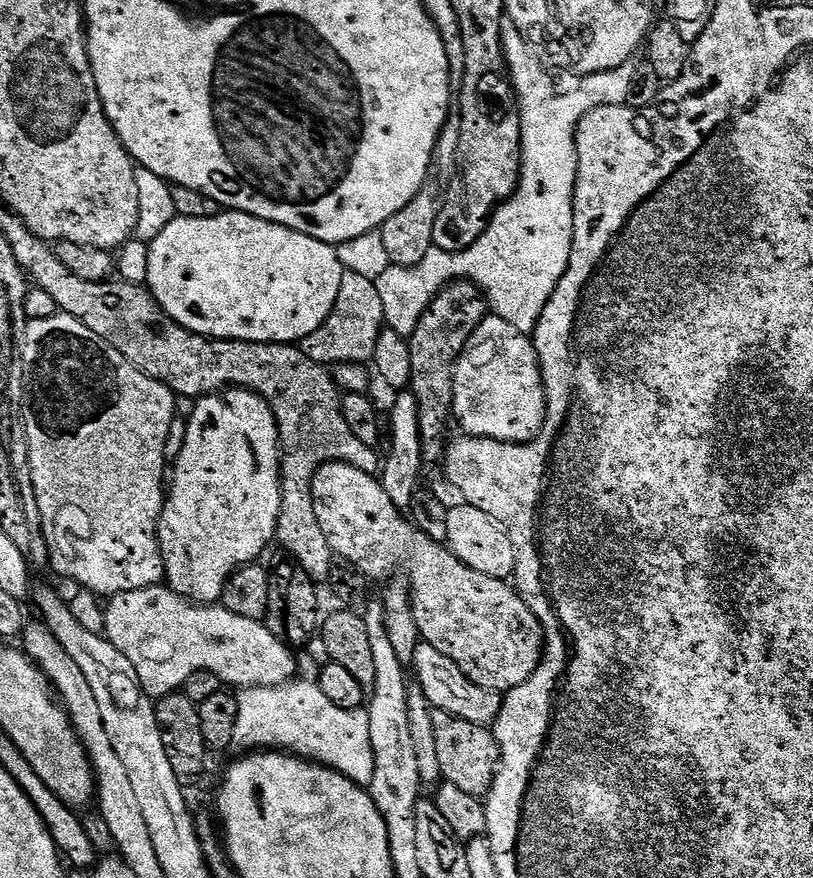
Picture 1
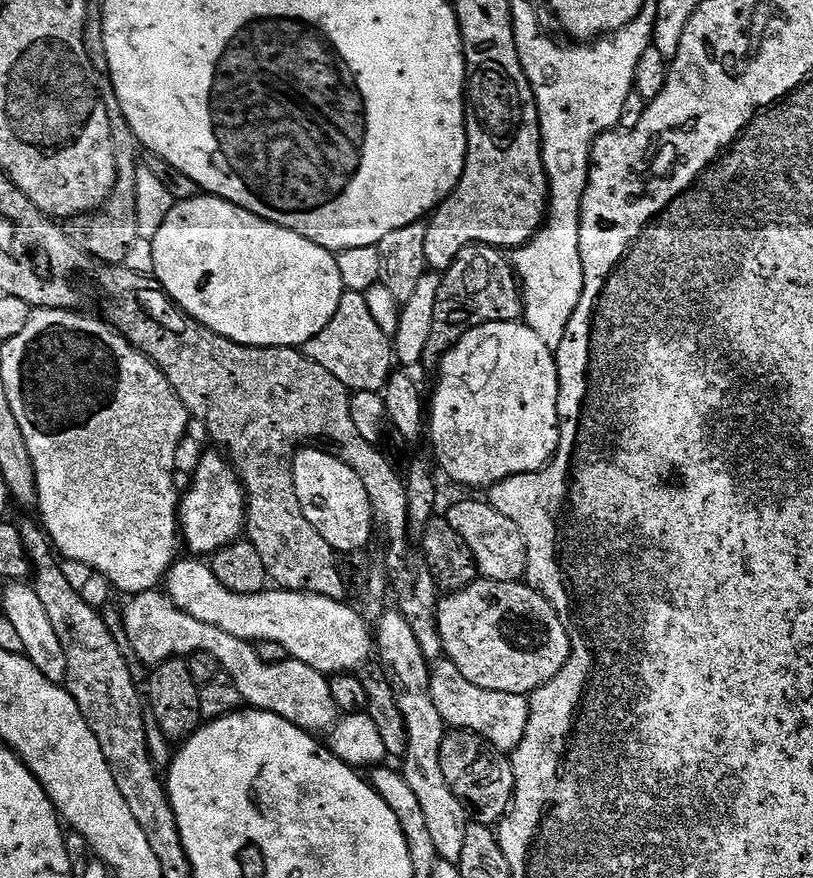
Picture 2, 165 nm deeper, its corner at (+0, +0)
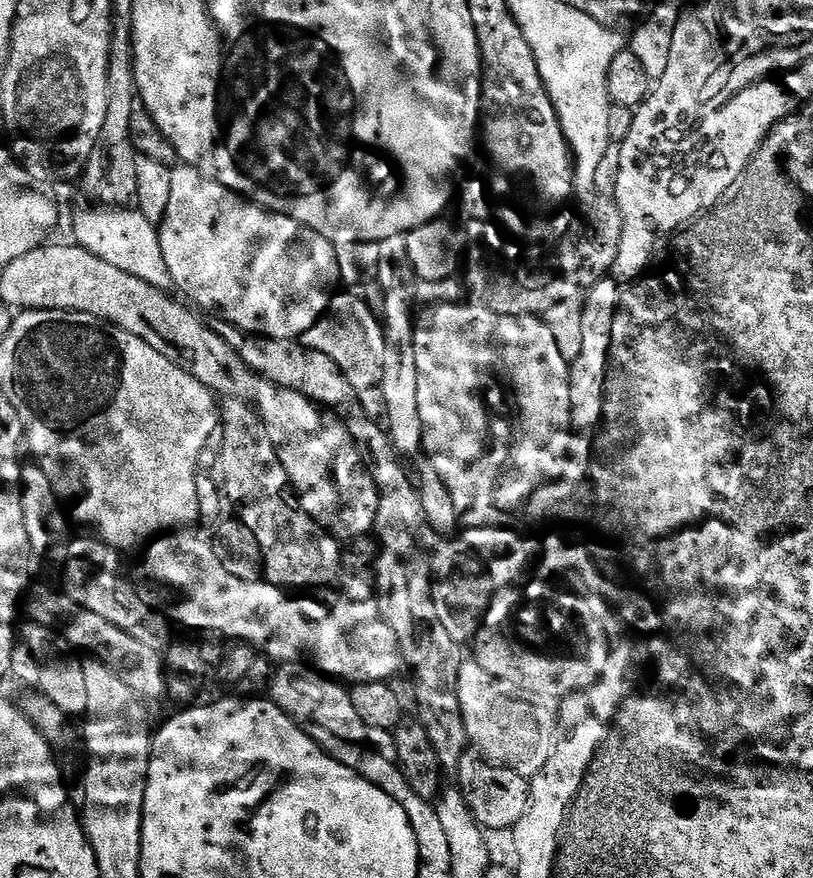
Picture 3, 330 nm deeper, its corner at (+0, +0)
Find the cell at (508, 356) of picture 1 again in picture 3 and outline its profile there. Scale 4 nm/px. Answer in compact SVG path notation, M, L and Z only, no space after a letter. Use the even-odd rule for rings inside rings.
M470 302L464 304L436 304L414 320L414 366L418 376L418 414L422 418L424 442L422 452L427 463L432 465L438 478L446 484L454 506L461 514L475 508L497 508L499 512L511 513L512 508L527 505L537 490L544 484L560 479L564 464L568 461L568 446L572 430L572 403L570 402L570 362L562 358L558 342L550 334L550 326L539 316L507 316L494 310L478 308Z

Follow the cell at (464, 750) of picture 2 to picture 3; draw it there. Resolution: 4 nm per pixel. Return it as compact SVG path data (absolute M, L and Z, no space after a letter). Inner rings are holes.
M469 750L462 754L462 762L458 762L454 779L477 824L483 829L512 829L528 813L529 781L514 770L485 758L479 751Z

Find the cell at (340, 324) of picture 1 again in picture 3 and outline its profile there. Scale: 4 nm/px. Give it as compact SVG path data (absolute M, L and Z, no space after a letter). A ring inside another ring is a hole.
M344 290L341 296L333 295L329 299L328 308L324 311L324 315L318 322L314 322L314 326L310 326L310 330L306 330L306 334L299 336L298 340L305 348L318 350L318 354L326 354L326 358L330 358L330 362L334 362L334 366L338 366L338 370L342 370L346 382L350 382L352 388L359 390L361 388L375 388L379 385L382 378L382 366L386 358L384 325L381 317L372 312L370 306L359 295L348 290Z

